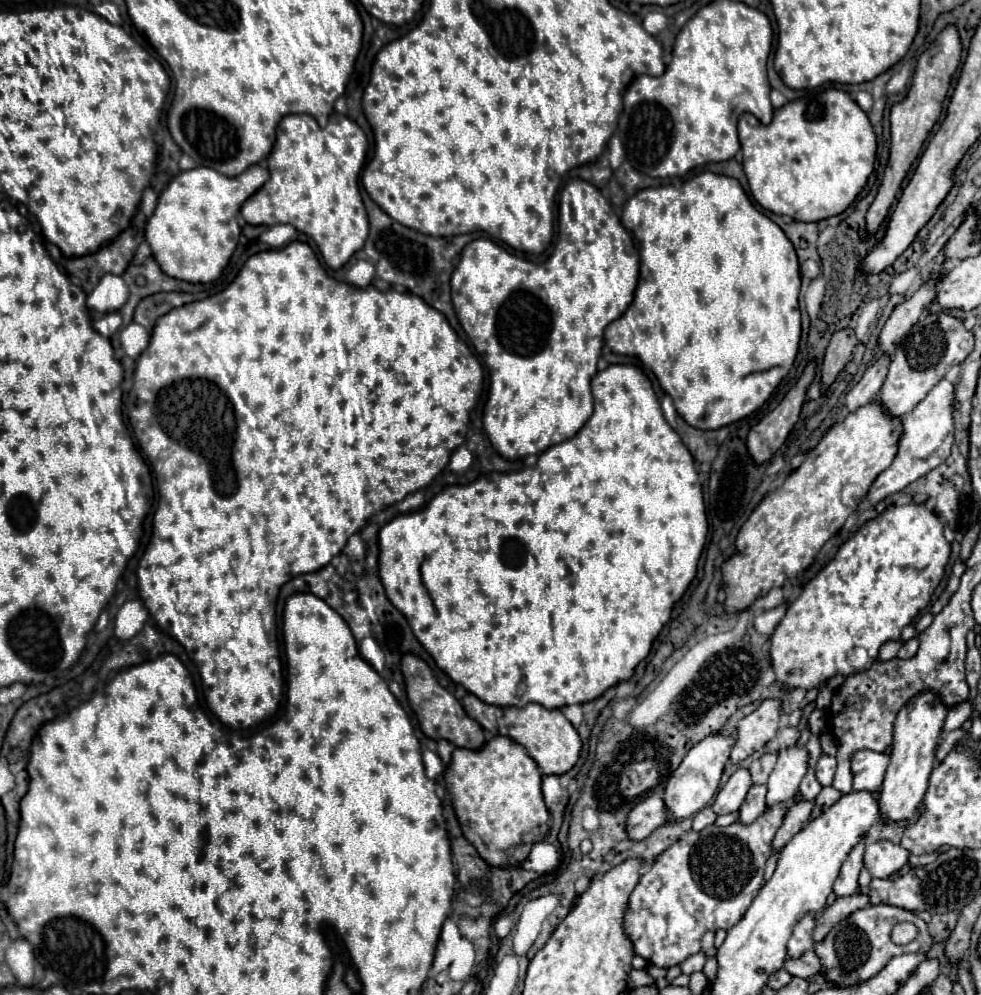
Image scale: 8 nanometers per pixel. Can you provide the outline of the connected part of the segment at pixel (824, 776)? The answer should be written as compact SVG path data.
M821 755L819 763L817 763L817 781L827 787L833 783L833 775L835 775L835 769L837 769L837 759L835 757L827 757L827 755Z

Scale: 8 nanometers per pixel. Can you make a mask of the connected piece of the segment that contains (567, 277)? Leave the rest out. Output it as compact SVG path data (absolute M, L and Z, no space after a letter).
M571 179L563 187L559 201L561 201L559 203L559 235L573 235L573 247L571 247L571 241L567 237L559 237L555 243L555 249L553 249L553 257L549 257L543 263L533 263L533 261L527 261L523 257L507 253L503 247L499 247L491 239L479 237L479 239L475 239L463 247L459 265L455 267L453 277L451 277L451 299L453 299L455 313L459 317L459 323L465 329L465 333L469 335L469 339L473 341L477 353L483 357L483 361L489 369L489 399L487 399L485 409L483 409L485 411L483 413L483 427L485 427L485 433L487 433L489 441L493 443L493 447L505 459L517 459L517 457L533 455L533 449L535 449L535 453L541 453L541 451L549 449L551 445L557 445L565 439L571 439L581 429L581 423L585 423L585 419L589 419L589 415L593 413L593 395L591 395L589 379L597 373L597 359L601 355L603 331L613 319L617 319L617 315L621 315L621 311L625 311L625 307L629 307L629 303L633 301L633 291L637 287L637 279L639 279L639 253L635 249L633 237L621 225L619 217L613 213L611 205L609 205L609 201L601 195L601 191L595 185L591 185L583 179Z

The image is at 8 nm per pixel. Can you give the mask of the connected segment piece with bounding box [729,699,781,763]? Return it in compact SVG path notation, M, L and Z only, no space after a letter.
M763 701L751 715L743 717L737 723L735 731L735 745L731 747L731 763L739 763L745 757L749 757L753 751L759 751L765 747L767 741L771 741L779 729L781 719L781 703L779 701Z

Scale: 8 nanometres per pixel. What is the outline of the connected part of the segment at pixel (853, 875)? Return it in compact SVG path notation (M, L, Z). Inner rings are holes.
M861 841L851 853L849 853L849 859L843 863L841 871L839 871L839 877L835 879L833 883L833 893L837 897L847 897L847 895L853 895L859 887L857 883L857 877L859 877L859 871L863 869L863 847L865 841Z

